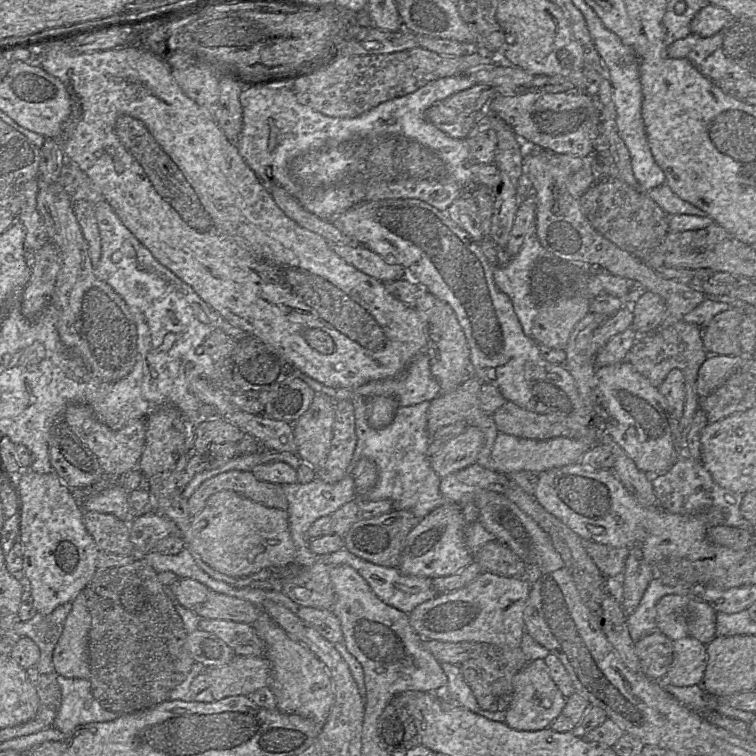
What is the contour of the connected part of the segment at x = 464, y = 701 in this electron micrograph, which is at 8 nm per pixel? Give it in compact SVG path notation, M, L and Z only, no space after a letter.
M441 663L441 667L448 677L446 690L441 693L451 698L457 705L481 715L489 720L505 722L506 711L490 712L480 708L471 688L466 683L458 665Z

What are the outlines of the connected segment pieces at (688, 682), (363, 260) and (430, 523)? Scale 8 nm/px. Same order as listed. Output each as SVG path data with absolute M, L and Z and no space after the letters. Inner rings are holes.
M690 635L674 642L673 661L665 681L675 687L699 686L707 665L707 645Z
M360 243L332 246L333 250L345 262L383 283L405 279L406 268L399 264L387 262L380 255Z
M446 502L418 522L407 536L398 569L405 575L436 578L458 573L474 561L466 546L462 505Z

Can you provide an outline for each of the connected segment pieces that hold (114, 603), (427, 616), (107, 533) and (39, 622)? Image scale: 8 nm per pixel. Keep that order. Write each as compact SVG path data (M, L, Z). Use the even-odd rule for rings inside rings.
M144 558L124 566L96 569L83 592L91 616L88 680L94 698L104 709L120 715L139 712L168 700L172 690L187 677L194 660L188 651L182 619L166 596L157 572Z
M483 572L465 587L421 603L408 614L409 621L422 639L517 648L526 632L524 609L529 593L530 585L524 579Z
M95 511L83 512L83 524L93 538L98 551L128 556L133 552L130 541L130 524L112 514Z
M67 602L57 606L47 615L37 613L32 619L26 622L16 621L12 626L12 632L16 636L29 637L39 647L40 657L35 665L39 674L54 672L52 663L53 650L71 608L72 602Z

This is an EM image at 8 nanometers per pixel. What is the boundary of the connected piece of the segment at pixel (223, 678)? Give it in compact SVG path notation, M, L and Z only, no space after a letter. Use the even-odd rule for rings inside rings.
M236 655L226 665L208 668L211 678L210 691L216 701L230 696L251 696L257 690L269 687L271 665L266 657L245 657Z

